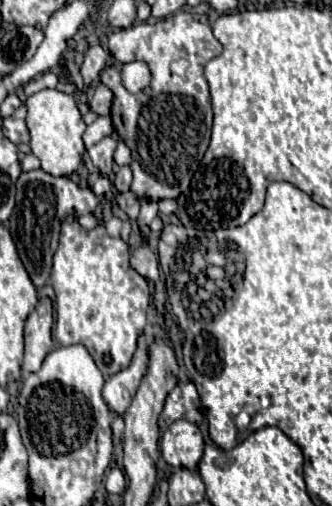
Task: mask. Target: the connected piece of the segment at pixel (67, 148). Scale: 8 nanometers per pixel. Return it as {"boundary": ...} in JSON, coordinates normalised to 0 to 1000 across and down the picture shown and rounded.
{"boundary":[[[130,176],[75,200],[87,227],[81,227],[81,251],[87,251],[87,291],[93,302],[123,318],[123,334],[166,350],[202,350],[214,346],[256,306],[256,243],[244,235],[244,223],[232,215],[232,204],[214,188],[172,180],[172,176]]]}

